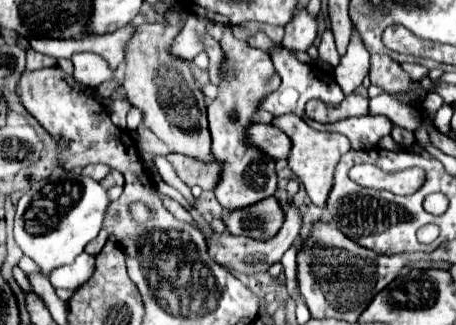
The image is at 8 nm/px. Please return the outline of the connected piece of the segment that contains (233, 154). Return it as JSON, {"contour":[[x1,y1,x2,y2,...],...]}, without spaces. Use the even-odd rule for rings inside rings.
{"contour":[[225,27,223,31,223,37,221,37,221,45,231,61,231,69,235,71,233,77,229,77,221,87,219,87,219,97,215,101,209,101,207,103,207,117,209,117,209,131,211,131,211,139,213,139,213,145,211,145,211,151,215,153,215,159,223,163,223,177,215,189,215,195,217,195,217,201,221,203,221,207,231,213,235,209,243,209,243,207,249,207,249,205,255,205,259,201,263,201,265,197,271,197,277,189,277,175,275,175,275,161,271,157,267,157,265,153,259,153,253,145,247,143,247,125,251,125,251,117,253,113,257,111,257,101,263,93,271,93,271,89,277,89,279,87,279,75,275,73,273,69,273,63,271,63,271,57,269,53,261,51,261,49,255,49,255,47,249,47,245,41,239,41,231,35,231,27]]}

